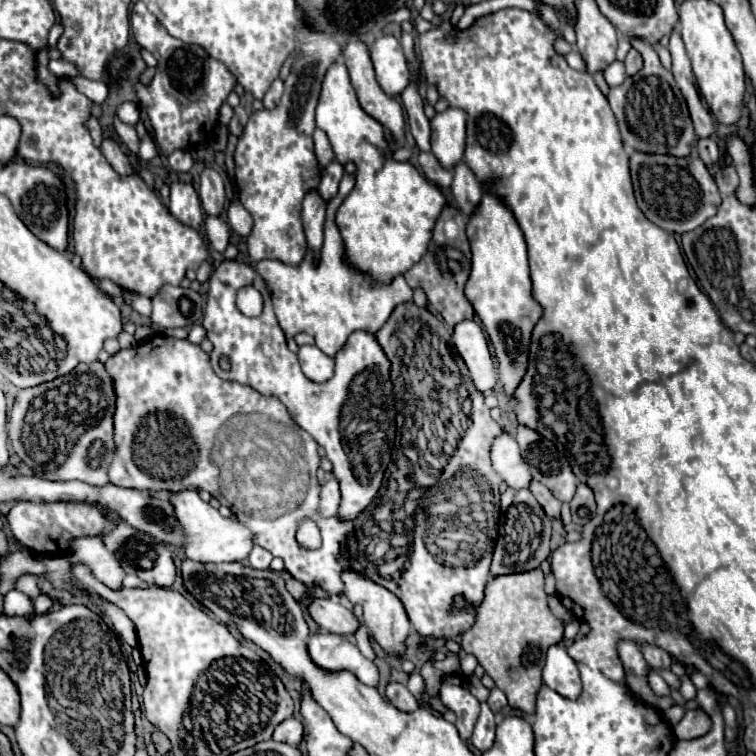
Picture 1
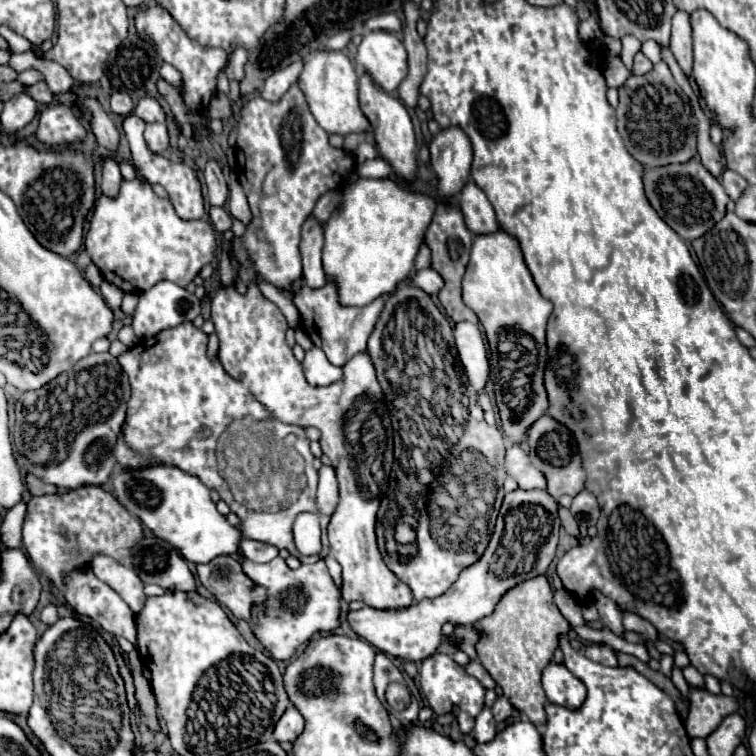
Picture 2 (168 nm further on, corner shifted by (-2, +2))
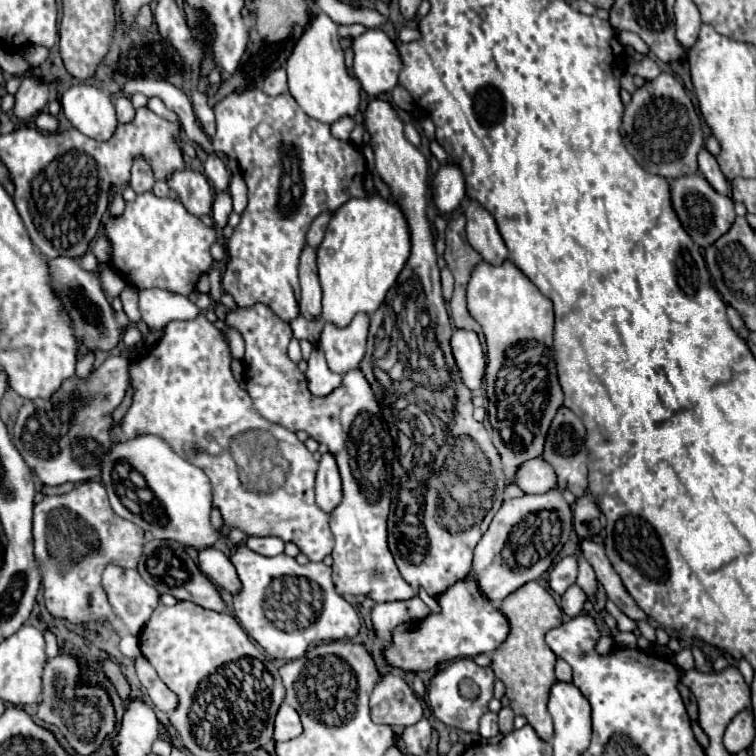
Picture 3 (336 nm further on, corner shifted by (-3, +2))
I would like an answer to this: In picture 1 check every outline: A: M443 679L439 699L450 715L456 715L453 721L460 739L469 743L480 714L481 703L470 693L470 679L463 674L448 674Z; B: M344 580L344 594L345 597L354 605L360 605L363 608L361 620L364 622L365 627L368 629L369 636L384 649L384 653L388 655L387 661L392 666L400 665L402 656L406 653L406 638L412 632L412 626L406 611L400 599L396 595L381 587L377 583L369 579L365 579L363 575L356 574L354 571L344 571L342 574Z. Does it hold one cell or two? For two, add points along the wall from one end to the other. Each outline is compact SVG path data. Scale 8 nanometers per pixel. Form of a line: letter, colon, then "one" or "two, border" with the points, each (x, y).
A: one
B: one

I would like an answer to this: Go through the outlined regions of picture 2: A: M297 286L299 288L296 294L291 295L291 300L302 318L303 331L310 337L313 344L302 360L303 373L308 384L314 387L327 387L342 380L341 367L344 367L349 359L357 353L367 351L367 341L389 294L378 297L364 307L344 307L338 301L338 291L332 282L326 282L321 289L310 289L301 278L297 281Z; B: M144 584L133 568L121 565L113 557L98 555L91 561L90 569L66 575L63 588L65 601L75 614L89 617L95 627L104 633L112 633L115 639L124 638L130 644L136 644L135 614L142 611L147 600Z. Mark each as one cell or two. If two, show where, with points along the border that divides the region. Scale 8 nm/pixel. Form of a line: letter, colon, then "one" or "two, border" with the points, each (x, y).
A: two, border (313, 346), (317, 346), (332, 364), (340, 367)
B: two, border (89, 569), (99, 580), (105, 582), (129, 609), (135, 613)

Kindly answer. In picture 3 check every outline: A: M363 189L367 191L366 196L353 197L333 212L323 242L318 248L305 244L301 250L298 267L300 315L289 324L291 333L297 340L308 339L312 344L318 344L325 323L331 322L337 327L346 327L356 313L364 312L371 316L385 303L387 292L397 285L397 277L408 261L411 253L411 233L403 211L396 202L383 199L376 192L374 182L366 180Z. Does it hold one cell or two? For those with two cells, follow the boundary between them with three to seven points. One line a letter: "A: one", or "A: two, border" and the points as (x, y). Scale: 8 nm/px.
A: two, border (317, 248), (316, 266), (322, 291), (321, 312), (314, 319), (300, 315)

